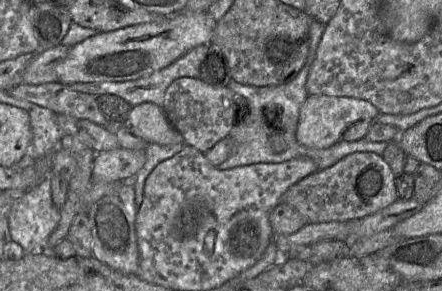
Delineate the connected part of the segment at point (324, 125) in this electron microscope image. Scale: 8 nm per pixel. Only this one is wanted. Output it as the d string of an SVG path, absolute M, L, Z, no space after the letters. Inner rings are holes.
M308 96L300 108L296 140L308 148L324 149L343 139L344 131L358 121L375 121L381 112L369 101L341 96Z

